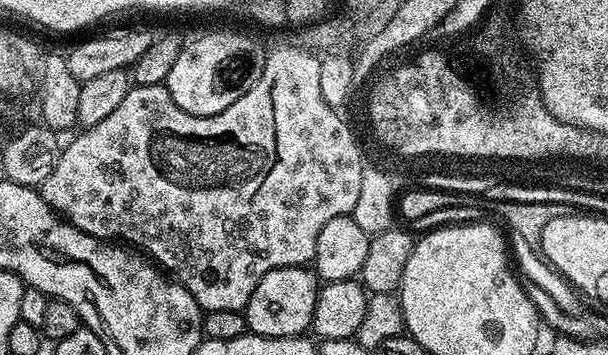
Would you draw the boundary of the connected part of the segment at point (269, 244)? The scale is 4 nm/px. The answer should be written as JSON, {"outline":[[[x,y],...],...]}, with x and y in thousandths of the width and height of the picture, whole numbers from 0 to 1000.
{"outline":[[[469,127],[464,138],[444,135],[436,166],[433,211],[419,223],[413,256],[406,256],[393,279],[387,279],[380,301],[354,324],[329,330],[301,313],[301,301],[294,301],[288,279],[281,279],[271,239],[219,239],[202,290],[196,290],[196,301],[189,301],[189,313],[183,313],[183,324],[176,324],[169,346],[135,361],[133,377],[109,420],[105,411],[95,428],[84,493],[77,493],[77,504],[64,527],[67,555],[105,620],[143,662],[160,668],[164,679],[204,685],[227,704],[240,701],[232,707],[243,715],[266,761],[280,758],[271,763],[283,772],[324,845],[337,882],[401,873],[403,856],[413,842],[413,820],[419,820],[426,786],[433,786],[439,763],[487,746],[507,749],[513,738],[518,685],[525,685],[525,651],[531,651],[531,639],[536,628],[544,628],[544,617],[579,603],[584,569],[590,563],[597,482],[604,470],[604,454],[594,445],[594,408],[587,400],[579,358],[559,330],[563,321],[556,310],[544,304],[531,279],[531,254],[525,245],[526,169],[507,135],[484,127]]]}

